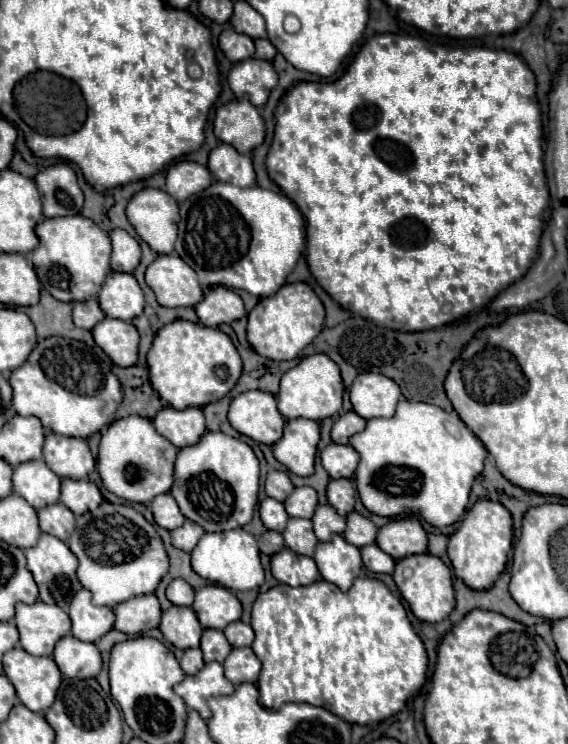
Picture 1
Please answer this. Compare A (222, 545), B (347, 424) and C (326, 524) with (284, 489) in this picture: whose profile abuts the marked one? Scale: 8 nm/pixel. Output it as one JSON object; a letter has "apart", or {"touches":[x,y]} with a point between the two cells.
{"A":"apart","B":"apart","C":"apart"}

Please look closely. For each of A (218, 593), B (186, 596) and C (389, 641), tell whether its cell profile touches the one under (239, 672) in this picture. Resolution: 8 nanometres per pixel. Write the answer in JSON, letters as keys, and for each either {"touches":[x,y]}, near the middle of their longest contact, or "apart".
{"A":"apart","B":"apart","C":{"touches":[260,663]}}

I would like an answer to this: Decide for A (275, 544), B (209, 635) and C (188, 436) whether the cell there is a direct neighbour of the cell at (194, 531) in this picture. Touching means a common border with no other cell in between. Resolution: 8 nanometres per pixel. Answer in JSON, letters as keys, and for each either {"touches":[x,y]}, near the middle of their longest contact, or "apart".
{"A":"apart","B":"apart","C":"apart"}

